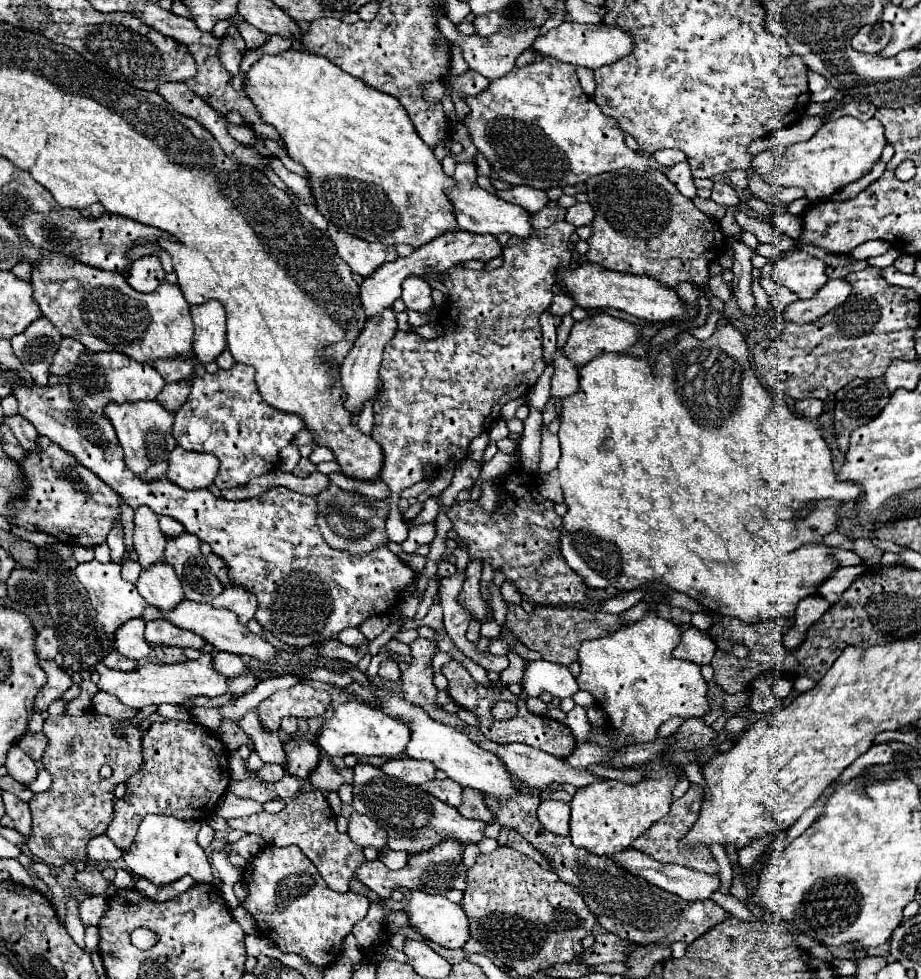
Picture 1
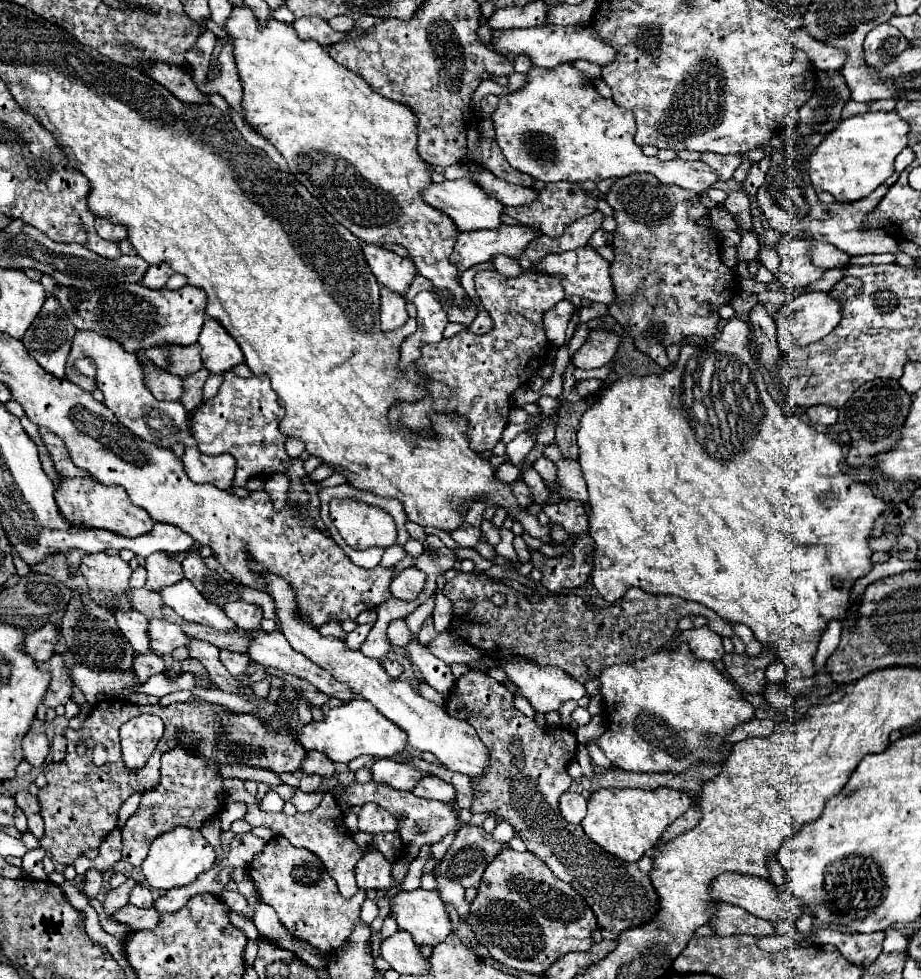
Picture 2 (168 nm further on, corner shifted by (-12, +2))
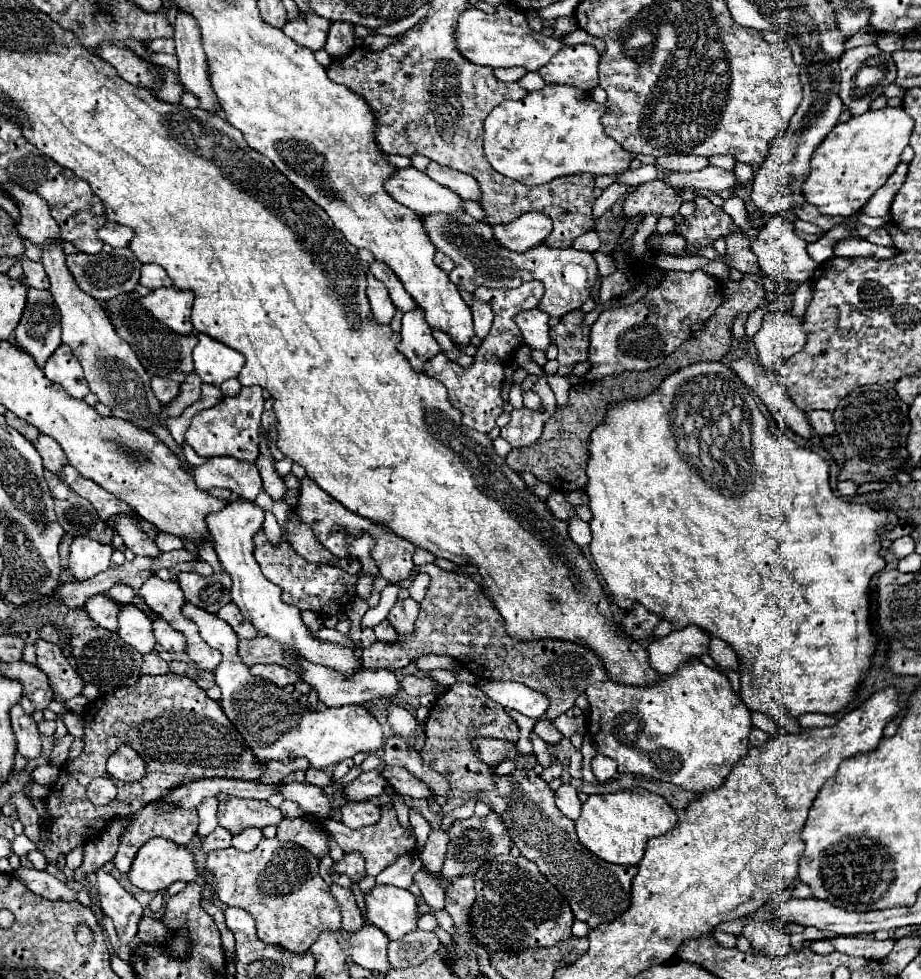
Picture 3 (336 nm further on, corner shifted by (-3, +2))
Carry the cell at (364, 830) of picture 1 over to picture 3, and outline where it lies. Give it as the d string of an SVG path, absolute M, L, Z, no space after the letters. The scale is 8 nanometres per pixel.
M364 801L364 803L346 803L346 807L340 809L342 823L350 829L360 829L366 825L374 825L380 819L380 807Z

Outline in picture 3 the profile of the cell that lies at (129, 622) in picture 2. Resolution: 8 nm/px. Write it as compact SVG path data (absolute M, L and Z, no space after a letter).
M94 595L86 601L84 605L86 613L90 619L94 619L100 627L116 631L116 615L120 611L120 607L116 603L112 603L112 599L108 595Z

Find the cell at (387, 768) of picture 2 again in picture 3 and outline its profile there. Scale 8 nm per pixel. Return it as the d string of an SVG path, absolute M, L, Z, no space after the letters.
M378 769L366 771L344 787L344 797L348 801L366 801L366 799L382 795L384 785L386 785L386 779L382 779L382 775L378 775Z

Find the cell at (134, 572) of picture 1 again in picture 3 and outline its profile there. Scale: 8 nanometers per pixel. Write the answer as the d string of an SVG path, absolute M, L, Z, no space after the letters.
M116 583L116 587L112 587L112 589L108 591L108 597L110 597L114 603L118 603L118 605L130 603L130 601L132 601L132 595L134 595L134 591L132 591L130 587L120 585L120 583Z

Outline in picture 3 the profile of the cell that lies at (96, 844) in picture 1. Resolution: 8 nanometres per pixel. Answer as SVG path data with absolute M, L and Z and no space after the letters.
M76 847L72 853L66 855L66 865L68 869L78 869L82 865L82 857L84 857L84 847Z

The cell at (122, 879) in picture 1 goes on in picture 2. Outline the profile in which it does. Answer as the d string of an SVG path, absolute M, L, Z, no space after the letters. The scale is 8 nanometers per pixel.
M127 879L123 885L111 889L108 894L105 896L102 904L105 912L111 916L115 911L118 911L123 905L128 903L129 893L131 893L131 889L133 889L133 885L135 885L135 879Z

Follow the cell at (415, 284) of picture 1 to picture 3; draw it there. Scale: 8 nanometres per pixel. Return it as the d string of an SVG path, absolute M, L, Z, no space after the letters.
M408 311L402 317L402 341L398 343L398 351L402 351L416 372L423 371L423 364L440 353L440 345L432 337L432 329L424 323L424 311Z

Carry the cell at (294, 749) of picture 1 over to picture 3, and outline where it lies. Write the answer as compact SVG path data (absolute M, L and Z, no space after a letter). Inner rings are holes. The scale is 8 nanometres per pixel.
M174 673L160 677L142 675L134 687L120 687L120 691L98 697L88 703L84 725L84 751L76 761L62 765L52 793L44 799L48 807L44 827L50 843L40 841L38 847L48 863L56 863L58 855L66 855L74 847L84 845L92 835L100 833L108 821L132 815L140 807L158 801L172 787L206 777L254 781L264 771L252 751L244 747L244 739L240 739L230 719L220 711L220 703L212 701L192 679ZM118 745L132 747L144 759L146 775L138 783L116 781L116 799L106 807L92 805L86 797L86 787L96 777L108 777L106 761Z

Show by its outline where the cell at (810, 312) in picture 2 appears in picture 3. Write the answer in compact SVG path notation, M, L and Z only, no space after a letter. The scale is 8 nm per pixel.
M766 313L762 329L754 335L752 341L758 351L758 363L764 369L778 373L784 363L804 347L806 335L802 331L802 321L790 313Z

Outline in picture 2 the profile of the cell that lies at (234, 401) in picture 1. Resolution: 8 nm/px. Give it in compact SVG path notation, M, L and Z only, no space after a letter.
M233 371L223 373L223 383L217 391L215 397L211 397L209 401L205 401L203 405L197 407L197 411L191 417L191 433L197 441L197 447L201 453L207 455L217 455L217 453L229 453L235 457L237 461L237 473L233 479L235 487L245 487L247 479L251 477L271 477L275 473L283 473L291 467L291 457L285 451L285 435L279 429L279 423L283 419L283 407L279 405L275 391L269 385L269 377L267 375L259 375L259 377L237 377Z

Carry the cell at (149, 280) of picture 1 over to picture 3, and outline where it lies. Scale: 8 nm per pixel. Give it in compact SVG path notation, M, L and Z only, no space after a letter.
M144 265L142 275L140 275L140 285L148 289L172 287L172 279L166 275L166 271L160 265Z

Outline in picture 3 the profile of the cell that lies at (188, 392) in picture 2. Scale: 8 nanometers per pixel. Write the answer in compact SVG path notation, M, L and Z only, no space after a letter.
M196 373L186 375L186 381L180 387L180 395L164 409L164 417L180 417L182 411L200 399L200 377Z

